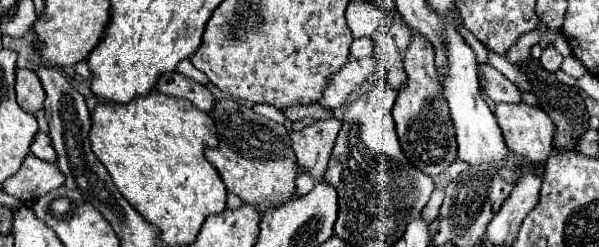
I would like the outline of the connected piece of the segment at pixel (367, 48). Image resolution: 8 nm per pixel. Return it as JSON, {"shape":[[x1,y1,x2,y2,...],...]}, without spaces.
{"shape":[[360,37,354,39,350,45,350,57,360,59,360,57,370,57,374,53,374,43,370,37]]}

